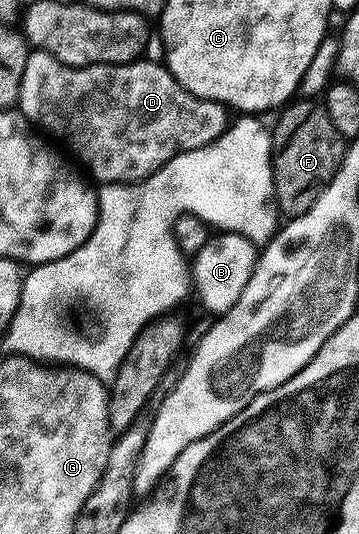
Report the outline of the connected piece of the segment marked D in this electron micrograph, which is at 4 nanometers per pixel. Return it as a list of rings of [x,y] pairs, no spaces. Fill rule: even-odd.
[[[36,49],[30,50],[27,57],[27,65],[21,74],[21,88],[17,94],[17,103],[19,104],[20,114],[24,115],[30,124],[36,125],[38,128],[46,127],[57,139],[70,139],[73,142],[74,149],[77,150],[78,157],[85,162],[86,169],[98,179],[98,184],[101,185],[107,183],[139,183],[143,176],[148,177],[155,174],[160,167],[167,165],[167,161],[171,161],[176,155],[182,155],[183,152],[190,150],[191,145],[214,143],[231,123],[231,118],[229,119],[230,112],[227,110],[225,104],[217,103],[214,99],[201,99],[198,95],[192,95],[170,73],[169,68],[160,62],[93,63],[90,67],[69,67],[65,63],[58,61],[51,53]]]

